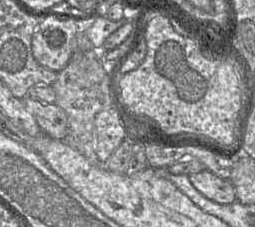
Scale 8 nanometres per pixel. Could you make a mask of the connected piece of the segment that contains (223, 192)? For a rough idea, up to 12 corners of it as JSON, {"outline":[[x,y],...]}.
{"outline":[[208,170],[189,175],[203,196],[216,203],[236,200],[231,182]]}

